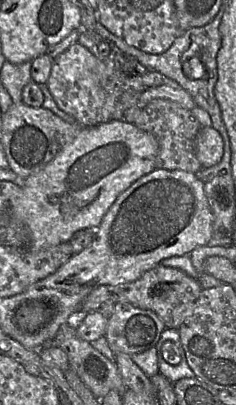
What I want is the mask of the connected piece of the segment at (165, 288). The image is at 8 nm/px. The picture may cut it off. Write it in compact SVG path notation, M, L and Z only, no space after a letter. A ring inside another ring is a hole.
M159 264L133 282L118 285L102 285L95 288L84 299L80 312L72 315L68 323L74 324L75 321L81 321L87 313L98 310L101 304L105 302L125 302L135 307L155 312L166 328L178 329L185 319L191 315L202 290L203 288L199 282L185 272Z

